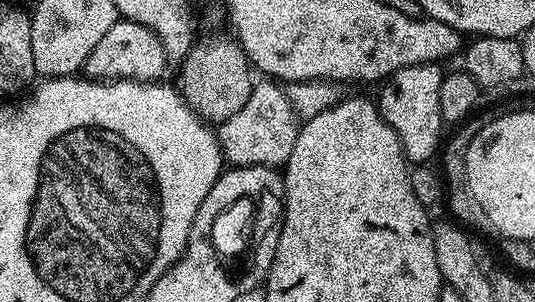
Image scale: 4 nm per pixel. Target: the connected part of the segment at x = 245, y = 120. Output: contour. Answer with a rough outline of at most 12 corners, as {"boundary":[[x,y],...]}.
{"boundary":[[276,81],[216,127],[230,167],[281,168],[299,115]]}

